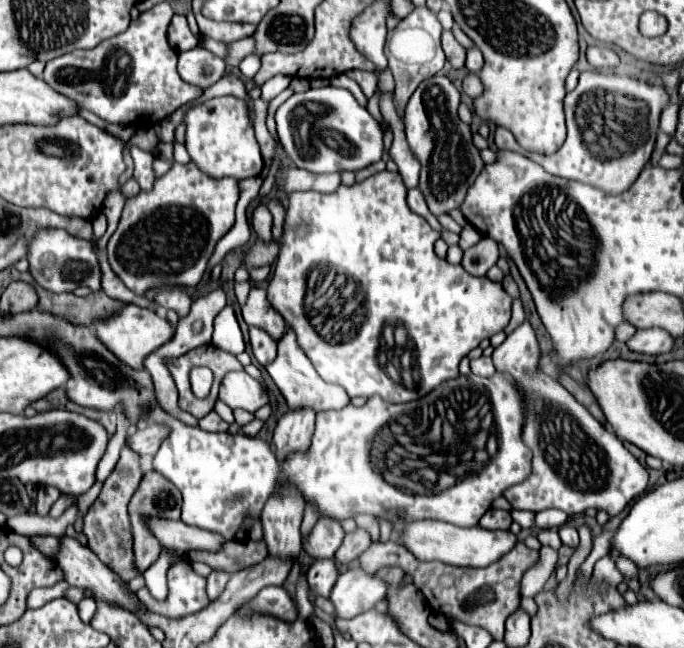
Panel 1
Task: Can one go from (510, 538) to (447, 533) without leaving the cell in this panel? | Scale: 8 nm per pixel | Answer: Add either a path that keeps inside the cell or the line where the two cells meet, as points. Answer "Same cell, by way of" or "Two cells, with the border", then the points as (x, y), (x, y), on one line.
Same cell, by way of (486, 551)

